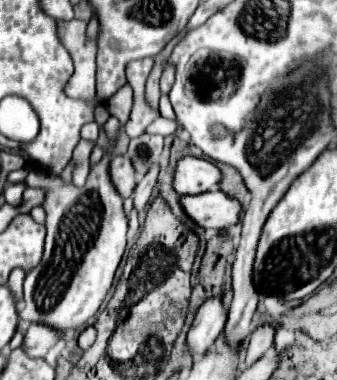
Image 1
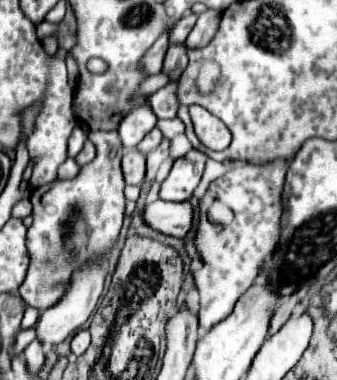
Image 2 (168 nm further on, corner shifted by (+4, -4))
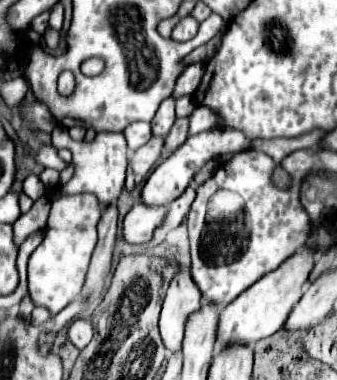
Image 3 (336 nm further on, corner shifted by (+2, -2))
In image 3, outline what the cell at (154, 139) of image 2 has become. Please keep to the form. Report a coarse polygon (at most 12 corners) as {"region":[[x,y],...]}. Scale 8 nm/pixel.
{"region":[[166,98],[152,118],[152,136],[166,136],[176,120],[174,100]]}

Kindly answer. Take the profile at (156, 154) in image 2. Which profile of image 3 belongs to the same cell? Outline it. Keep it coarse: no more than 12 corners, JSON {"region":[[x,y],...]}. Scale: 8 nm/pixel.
{"region":[[176,118],[164,138],[164,156],[188,138],[188,118]]}

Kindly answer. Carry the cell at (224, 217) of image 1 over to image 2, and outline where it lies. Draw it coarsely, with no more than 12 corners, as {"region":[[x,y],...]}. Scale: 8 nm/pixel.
{"region":[[156,200],[144,206],[146,226],[184,238],[192,226],[190,202]]}

